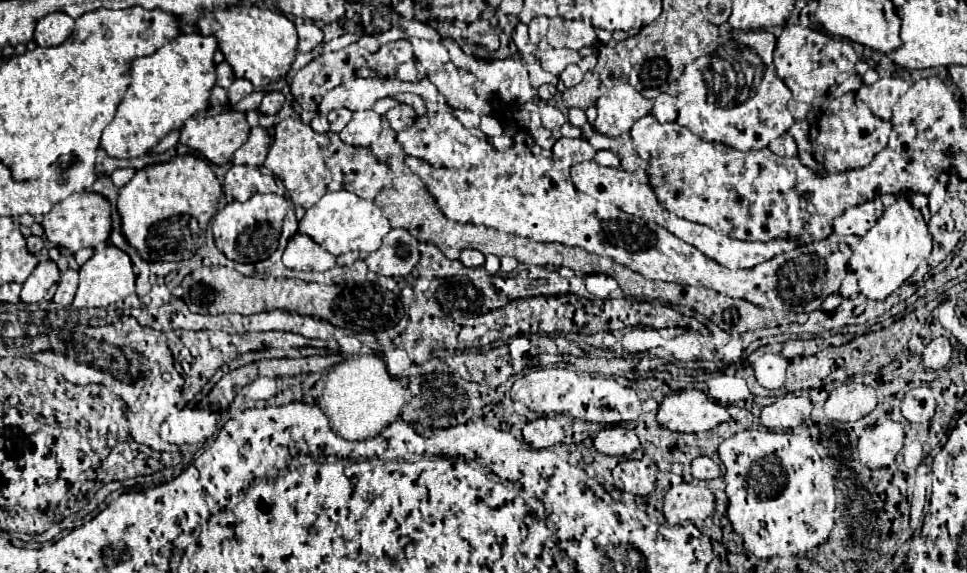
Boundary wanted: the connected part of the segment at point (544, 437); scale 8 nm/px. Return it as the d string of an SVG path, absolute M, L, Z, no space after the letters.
M536 418L524 426L522 434L532 448L554 448L564 438L564 426L560 418Z

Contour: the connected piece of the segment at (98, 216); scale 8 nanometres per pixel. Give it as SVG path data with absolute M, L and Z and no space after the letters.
M74 192L68 198L56 202L48 214L42 216L42 228L46 238L54 246L62 246L70 250L72 254L82 250L82 248L96 248L96 244L106 242L106 236L110 232L110 212L112 208L108 206L106 200L98 198L92 192Z

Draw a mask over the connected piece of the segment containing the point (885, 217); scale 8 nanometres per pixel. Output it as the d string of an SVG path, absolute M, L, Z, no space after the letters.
M898 198L854 246L848 260L848 270L858 276L858 288L864 298L884 300L894 290L898 290L930 254L932 236L926 228L926 222L916 210L908 206L906 198Z

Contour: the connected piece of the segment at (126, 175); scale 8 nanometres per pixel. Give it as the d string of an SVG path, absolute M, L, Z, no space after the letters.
M126 168L126 170L116 170L116 172L112 172L110 180L112 180L112 184L114 184L116 188L122 188L122 186L132 178L132 176L134 176L134 170Z

